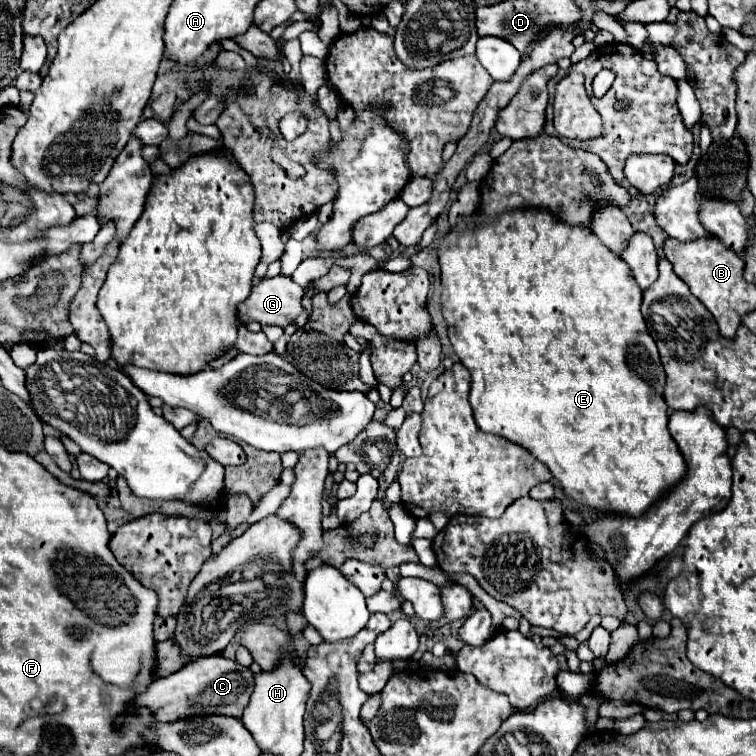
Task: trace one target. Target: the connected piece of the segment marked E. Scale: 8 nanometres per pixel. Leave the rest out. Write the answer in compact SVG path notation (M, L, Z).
M510 211L510 213L502 213L498 215L496 223L488 223L488 225L474 225L474 227L468 227L464 231L450 231L444 239L442 239L442 245L438 249L438 255L440 255L440 267L442 267L442 283L444 283L444 291L442 291L442 315L448 323L448 337L450 337L450 343L456 351L456 355L460 357L460 361L464 363L464 367L470 371L472 375L472 385L470 385L470 405L472 405L472 411L474 411L474 419L478 423L478 427L486 433L494 433L498 437L504 437L504 439L510 439L512 443L518 443L520 447L526 447L526 451L530 451L536 459L540 459L552 473L552 477L560 483L560 487L564 489L564 493L576 501L576 503L582 503L582 505L588 505L590 509L596 509L600 515L622 515L622 517L640 517L644 515L646 509L650 509L654 503L658 503L658 499L662 499L672 487L676 487L684 475L686 475L686 461L676 445L676 441L672 439L670 431L668 431L668 405L664 401L664 387L666 387L666 375L664 375L664 367L660 363L660 357L658 357L658 349L656 349L656 343L654 339L650 337L648 333L648 327L644 323L644 317L640 313L640 305L642 305L642 289L638 287L638 283L634 281L628 265L616 257L610 249L606 249L600 239L586 227L568 227L564 223L560 223L556 217L552 217L548 211Z

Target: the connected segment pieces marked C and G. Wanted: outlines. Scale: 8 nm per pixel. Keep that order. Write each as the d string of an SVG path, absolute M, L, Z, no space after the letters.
M210 655L194 659L174 675L156 679L146 693L136 697L136 703L150 707L158 721L176 721L180 717L212 715L212 713L240 719L248 705L252 689L254 689L254 673L250 671L250 667L240 665L236 659Z
M278 275L264 279L258 287L252 289L248 299L238 307L238 319L242 323L258 321L260 325L278 325L286 327L294 323L302 307L304 287L296 285L290 277Z

